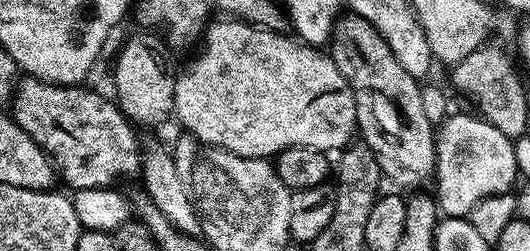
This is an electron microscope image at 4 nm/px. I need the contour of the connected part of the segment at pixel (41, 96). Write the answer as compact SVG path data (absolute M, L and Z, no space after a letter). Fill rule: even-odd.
M35 78L21 79L16 85L16 123L22 130L26 130L26 134L30 134L30 138L34 138L34 142L40 144L43 152L52 157L52 162L58 169L59 179L65 180L72 190L107 188L115 185L119 176L132 176L135 172L137 175L141 171L142 144L136 141L137 129L109 97L108 100L96 92L91 92L88 86L47 84L46 81Z

